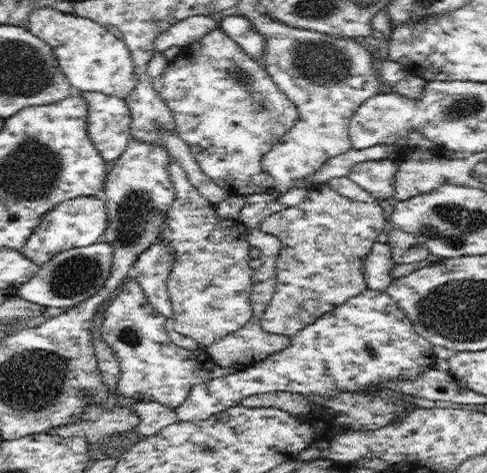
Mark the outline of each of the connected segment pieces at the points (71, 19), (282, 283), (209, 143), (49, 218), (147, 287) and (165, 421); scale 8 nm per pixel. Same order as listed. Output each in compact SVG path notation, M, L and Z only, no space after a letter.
M40 6L31 10L27 29L52 48L72 88L123 99L136 88L138 77L130 50L124 40L116 38L107 30L106 25L78 17L73 12L66 14L49 6Z
M327 183L312 185L308 196L302 202L264 218L259 229L277 236L281 242L281 249L276 265L274 297L261 318L263 330L275 335L294 336L323 314L332 312L343 302L364 293L368 286L363 258L370 254L376 236L386 230L385 223L382 206L378 202L373 200L367 203L346 198L330 188Z
M220 26L206 34L198 42L177 49L170 58L170 62L165 68L165 73L161 74L161 77L158 79L152 79L152 88L160 94L160 97L164 99L164 102L167 102L168 108L173 112L173 119L176 121L176 134L189 146L195 161L204 171L204 174L216 181L218 186L226 189L231 195L246 196L250 194L264 194L268 189L273 188L273 178L263 171L262 158L295 125L299 112L296 106L293 105L293 102L276 87L265 67L261 63L256 62L256 60L252 60L244 50L241 50L240 46L237 46L236 42L233 42L232 38L229 38L221 30Z
M104 196L72 198L49 210L19 251L41 267L63 250L90 246L102 240L106 227L107 210Z
M159 240L139 254L132 272L149 303L167 319L173 316L167 280L174 261L173 248Z
M136 401L132 407L140 417L136 430L144 437L154 436L165 426L179 421L175 409L168 408L156 401Z

